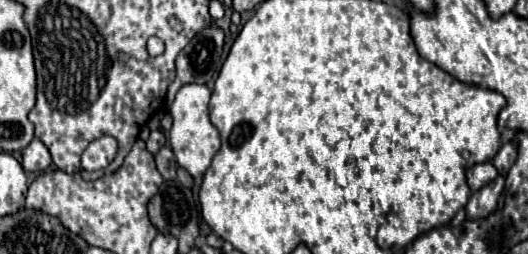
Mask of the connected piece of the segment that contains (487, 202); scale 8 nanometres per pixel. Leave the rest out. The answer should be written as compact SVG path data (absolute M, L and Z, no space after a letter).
M499 175L487 187L479 189L477 193L473 193L469 203L467 203L467 217L477 219L477 217L489 215L497 207L497 199L499 199L503 187L505 187L505 177Z

